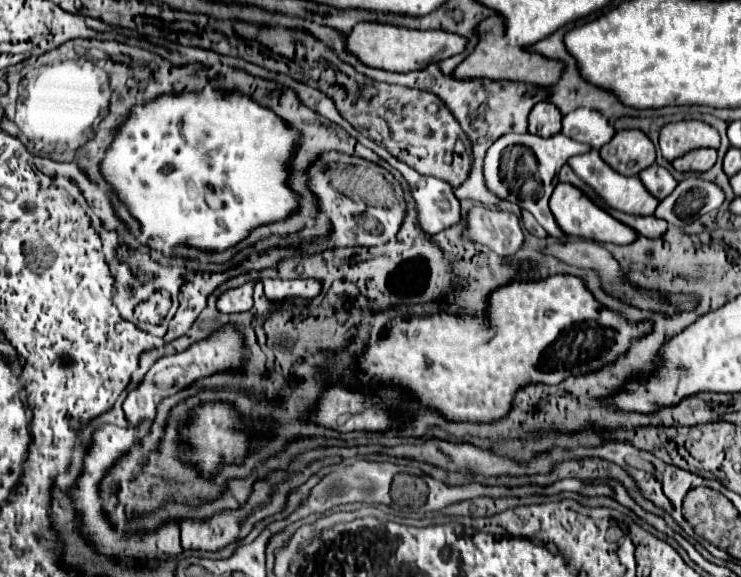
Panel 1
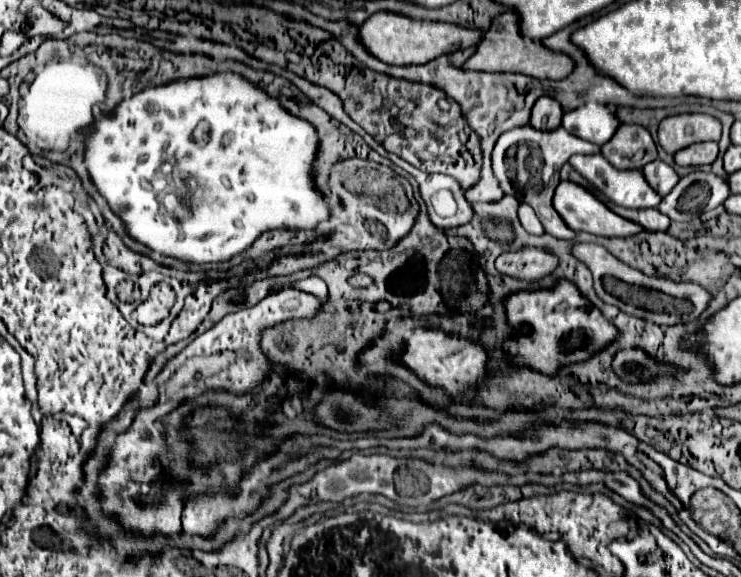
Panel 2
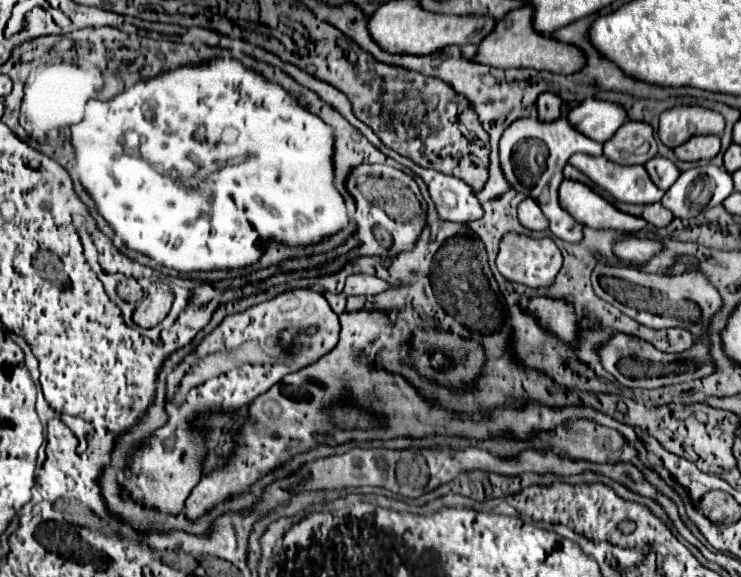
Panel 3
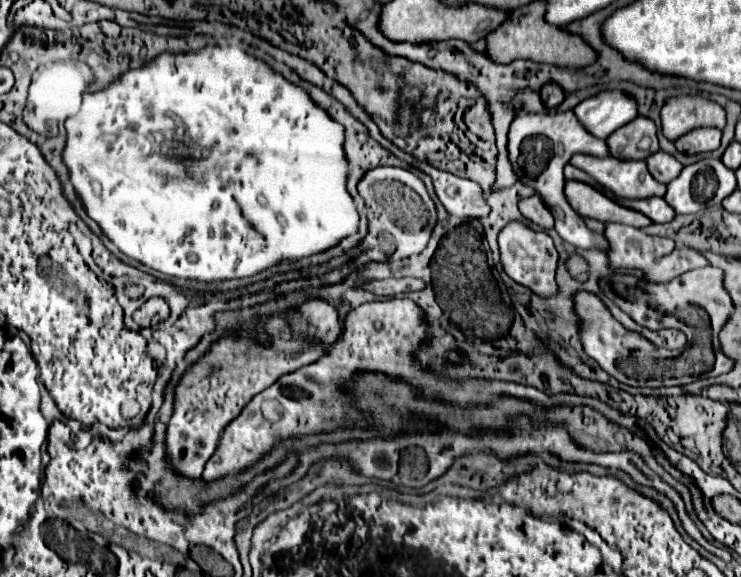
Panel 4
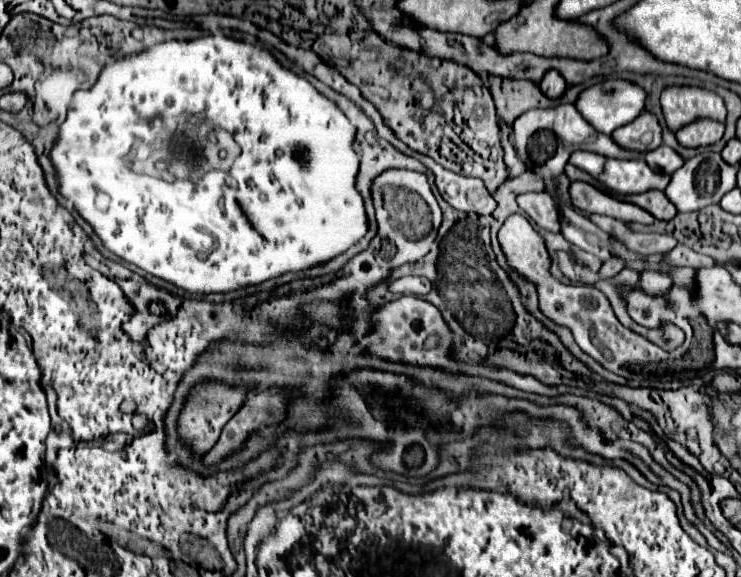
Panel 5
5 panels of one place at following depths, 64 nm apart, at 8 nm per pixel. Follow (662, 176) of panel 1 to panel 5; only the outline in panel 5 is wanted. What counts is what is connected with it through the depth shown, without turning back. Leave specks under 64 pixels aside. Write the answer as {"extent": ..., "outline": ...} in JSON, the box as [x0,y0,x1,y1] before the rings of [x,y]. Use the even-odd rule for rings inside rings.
{"extent":[646,146,684,174],"outline":[[[660,146],[660,148],[656,148],[656,150],[652,150],[652,152],[648,152],[646,154],[646,162],[648,162],[648,166],[656,172],[656,168],[660,170],[660,172],[664,172],[664,174],[674,174],[678,168],[680,168],[680,164],[684,164],[684,160],[672,150],[672,148],[668,148],[668,146]]]}

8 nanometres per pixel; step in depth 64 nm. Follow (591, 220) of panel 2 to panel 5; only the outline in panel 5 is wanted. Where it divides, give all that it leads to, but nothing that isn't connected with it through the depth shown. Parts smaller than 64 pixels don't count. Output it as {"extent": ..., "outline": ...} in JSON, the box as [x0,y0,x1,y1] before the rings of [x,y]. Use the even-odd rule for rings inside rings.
{"extent":[570,182,654,224],"outline":[[[572,182],[570,198],[572,198],[574,208],[580,212],[602,214],[602,216],[610,216],[622,222],[638,222],[638,224],[654,222],[654,216],[648,216],[648,212],[644,212],[642,208],[636,208],[634,204],[628,204],[628,202],[620,202],[586,182]]]}

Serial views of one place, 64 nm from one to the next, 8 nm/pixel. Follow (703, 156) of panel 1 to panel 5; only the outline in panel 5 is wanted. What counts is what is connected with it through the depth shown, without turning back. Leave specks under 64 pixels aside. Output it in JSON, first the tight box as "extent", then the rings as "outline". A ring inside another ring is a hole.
{"extent":[676,120,724,148],"outline":[[[696,120],[696,124],[680,128],[680,132],[676,132],[676,140],[684,148],[698,148],[716,144],[722,138],[722,134],[724,134],[724,124],[716,124],[712,120]]]}

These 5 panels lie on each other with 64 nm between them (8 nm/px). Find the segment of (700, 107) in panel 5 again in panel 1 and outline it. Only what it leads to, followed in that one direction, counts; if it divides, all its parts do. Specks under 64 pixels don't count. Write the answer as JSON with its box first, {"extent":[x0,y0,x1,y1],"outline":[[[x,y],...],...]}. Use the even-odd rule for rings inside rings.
{"extent":[660,122,718,162],"outline":[[[676,122],[660,130],[660,150],[662,156],[672,162],[696,148],[718,148],[718,132],[704,122]]]}

